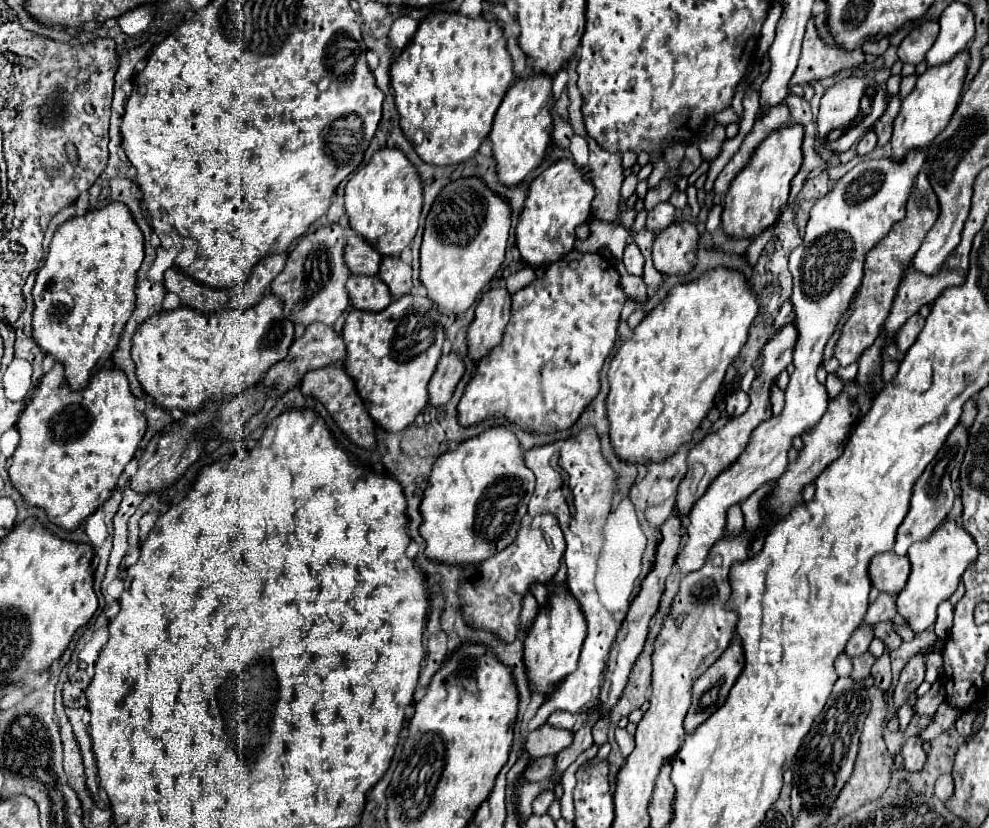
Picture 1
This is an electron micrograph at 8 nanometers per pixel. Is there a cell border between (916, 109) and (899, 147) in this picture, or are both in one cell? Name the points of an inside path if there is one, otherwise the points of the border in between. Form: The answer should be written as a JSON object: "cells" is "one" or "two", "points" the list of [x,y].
{"cells":"one","points":[[898,143]]}

